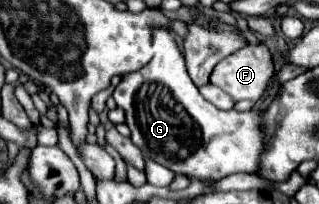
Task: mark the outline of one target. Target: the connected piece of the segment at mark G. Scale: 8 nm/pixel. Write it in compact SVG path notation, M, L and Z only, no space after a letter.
M155 28L153 30L153 48L155 54L149 64L145 64L141 70L125 74L119 82L119 86L113 92L113 100L119 108L125 110L127 126L131 130L131 140L141 148L145 156L159 162L161 166L167 166L173 172L187 174L197 180L205 178L225 178L235 172L247 172L255 174L259 170L259 158L265 150L265 120L261 110L249 110L249 112L237 112L237 110L219 110L211 102L207 102L197 86L191 82L187 70L185 70L185 58L175 42L175 34L167 28Z

